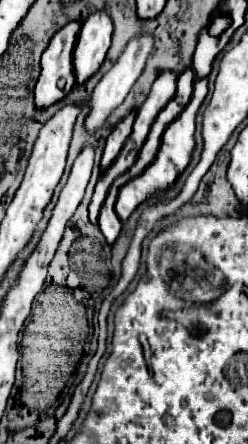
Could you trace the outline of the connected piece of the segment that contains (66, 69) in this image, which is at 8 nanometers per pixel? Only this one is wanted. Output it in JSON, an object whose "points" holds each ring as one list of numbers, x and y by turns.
{"points":[[70,22,50,40,50,46,42,54,42,72,34,88,36,110,46,110,72,92,76,84,72,68,72,50,76,44,78,30,80,22]]}

